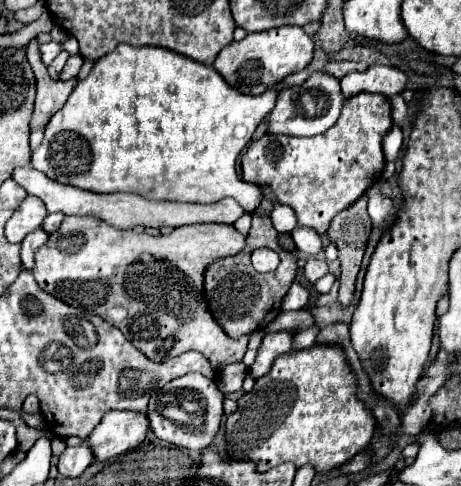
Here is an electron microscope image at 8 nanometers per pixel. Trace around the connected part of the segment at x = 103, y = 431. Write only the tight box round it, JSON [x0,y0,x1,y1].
[78,410,148,460]

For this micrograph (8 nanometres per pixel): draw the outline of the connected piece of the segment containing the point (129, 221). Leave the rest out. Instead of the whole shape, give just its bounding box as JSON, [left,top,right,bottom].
[12,166,244,228]

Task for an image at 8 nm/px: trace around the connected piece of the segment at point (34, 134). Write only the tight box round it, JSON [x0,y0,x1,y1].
[26,40,78,150]

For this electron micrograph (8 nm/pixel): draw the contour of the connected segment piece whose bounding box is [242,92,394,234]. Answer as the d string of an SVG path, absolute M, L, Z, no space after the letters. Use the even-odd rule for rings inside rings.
M360 92L344 102L340 120L324 134L312 138L264 134L258 142L252 142L242 156L242 178L250 184L268 186L278 202L296 212L300 226L324 234L332 218L366 194L382 176L382 138L392 124L390 100L384 94Z

